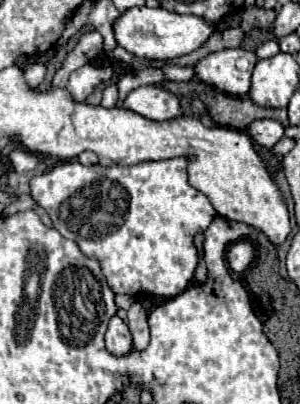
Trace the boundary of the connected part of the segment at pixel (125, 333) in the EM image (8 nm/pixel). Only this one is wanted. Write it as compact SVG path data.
M113 316L109 322L109 328L107 328L107 334L105 334L107 352L113 356L125 356L125 354L129 354L131 346L133 346L133 342L131 342L127 324L119 316Z

